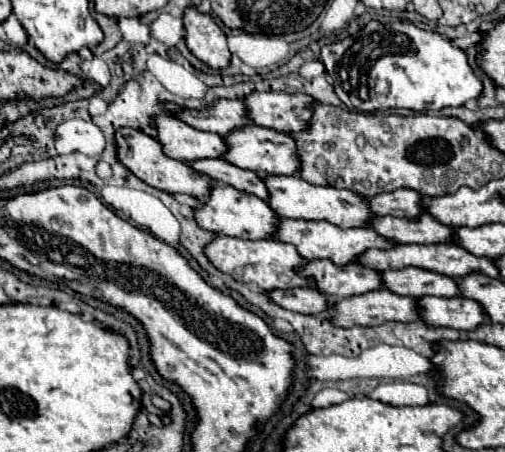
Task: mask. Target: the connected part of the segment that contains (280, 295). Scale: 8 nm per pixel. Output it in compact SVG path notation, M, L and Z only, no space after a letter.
M289 288L289 290L269 290L269 300L285 310L299 314L317 314L321 310L329 310L327 296L317 292L315 288Z

